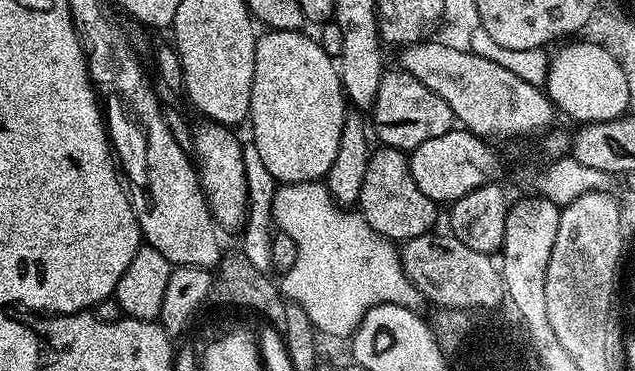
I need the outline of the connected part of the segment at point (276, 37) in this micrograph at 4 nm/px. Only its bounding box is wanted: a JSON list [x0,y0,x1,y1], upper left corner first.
[248,30,347,184]

